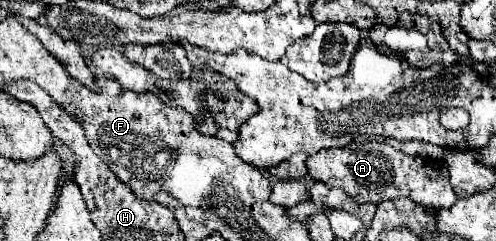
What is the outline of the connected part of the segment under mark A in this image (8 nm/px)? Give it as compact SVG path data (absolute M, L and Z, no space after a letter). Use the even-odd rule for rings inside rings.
M361 142L349 144L345 148L321 150L307 160L307 168L313 180L325 182L331 188L335 186L345 190L357 204L381 204L385 200L409 196L413 202L425 208L439 210L451 208L457 202L457 196L449 184L449 172L445 170L445 162L433 158L413 158L383 142Z

